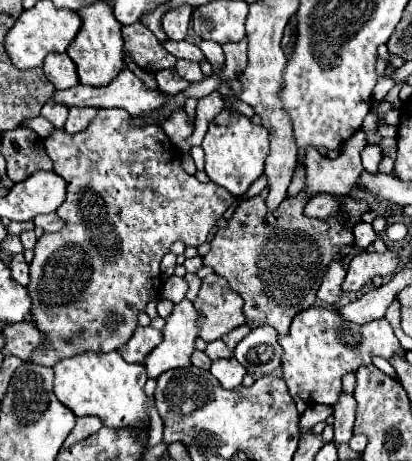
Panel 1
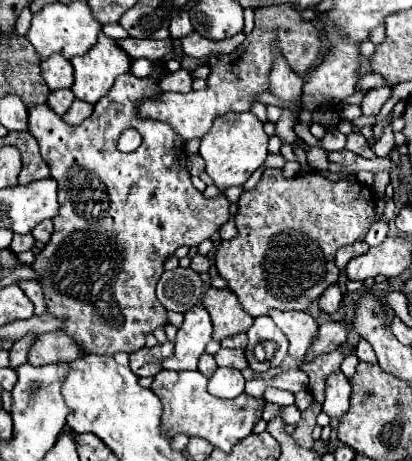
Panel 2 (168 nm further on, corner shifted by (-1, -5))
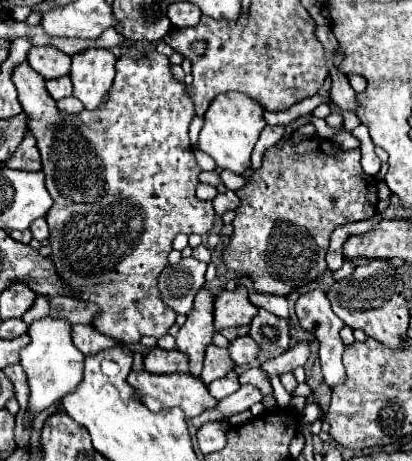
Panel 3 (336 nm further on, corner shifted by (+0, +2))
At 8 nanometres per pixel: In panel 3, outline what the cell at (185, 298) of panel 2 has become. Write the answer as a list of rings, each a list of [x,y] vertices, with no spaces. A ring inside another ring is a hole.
[[[194,257],[182,259],[174,267],[168,265],[158,277],[158,289],[162,301],[168,303],[168,307],[172,307],[176,313],[186,315],[192,309],[198,289],[204,287],[206,283],[204,273],[206,273],[206,263]]]

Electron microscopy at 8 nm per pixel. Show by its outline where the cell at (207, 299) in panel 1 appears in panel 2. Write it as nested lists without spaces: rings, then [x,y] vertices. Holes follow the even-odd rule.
[[[209,286],[203,294],[203,306],[213,320],[213,340],[221,342],[223,338],[247,332],[253,324],[253,318],[243,312],[237,302],[237,296],[229,288]]]

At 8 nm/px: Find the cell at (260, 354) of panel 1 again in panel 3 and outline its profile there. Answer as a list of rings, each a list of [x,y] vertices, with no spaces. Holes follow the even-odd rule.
[[[260,309],[258,315],[254,317],[254,321],[250,325],[250,335],[264,351],[288,349],[288,345],[290,345],[288,319],[276,317],[266,309]]]

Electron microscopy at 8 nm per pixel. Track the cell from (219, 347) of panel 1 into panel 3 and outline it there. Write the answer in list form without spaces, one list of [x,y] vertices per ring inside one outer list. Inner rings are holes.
[[[238,337],[230,343],[228,347],[230,357],[238,363],[238,365],[248,365],[252,361],[256,361],[258,353],[260,353],[260,345],[256,345],[256,341],[252,337]]]

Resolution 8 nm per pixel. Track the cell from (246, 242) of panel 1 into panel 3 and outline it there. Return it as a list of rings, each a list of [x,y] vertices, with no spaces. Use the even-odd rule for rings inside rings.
[[[318,135],[296,145],[292,139],[284,145],[272,145],[264,151],[262,167],[252,173],[240,191],[236,191],[240,197],[240,207],[236,209],[236,217],[232,221],[234,235],[224,251],[228,269],[250,277],[258,293],[276,293],[286,297],[290,291],[314,281],[328,269],[324,255],[328,251],[328,237],[336,225],[368,219],[376,213],[376,185],[376,177],[364,173],[360,165],[360,149],[344,151]]]

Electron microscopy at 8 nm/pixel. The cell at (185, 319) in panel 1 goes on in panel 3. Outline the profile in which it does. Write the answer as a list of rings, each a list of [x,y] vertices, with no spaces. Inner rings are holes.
[[[202,287],[196,293],[194,307],[188,313],[186,323],[180,327],[176,335],[178,349],[190,357],[190,373],[200,375],[202,371],[202,359],[206,347],[212,343],[214,335],[214,295]]]

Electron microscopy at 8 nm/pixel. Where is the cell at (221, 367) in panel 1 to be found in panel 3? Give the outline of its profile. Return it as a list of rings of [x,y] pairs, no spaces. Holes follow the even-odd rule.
[[[232,371],[232,373],[228,373],[226,377],[212,381],[212,383],[208,385],[208,391],[210,391],[210,395],[212,395],[214,399],[224,399],[224,397],[232,395],[234,391],[238,391],[238,387],[240,387],[240,383],[236,381],[236,373]]]

